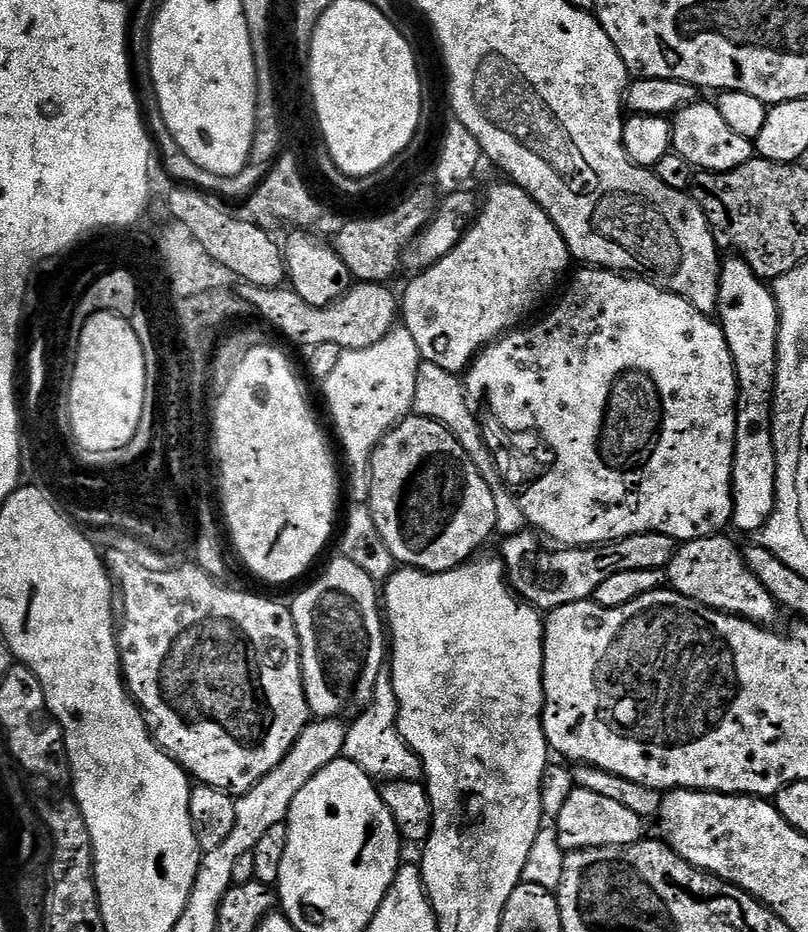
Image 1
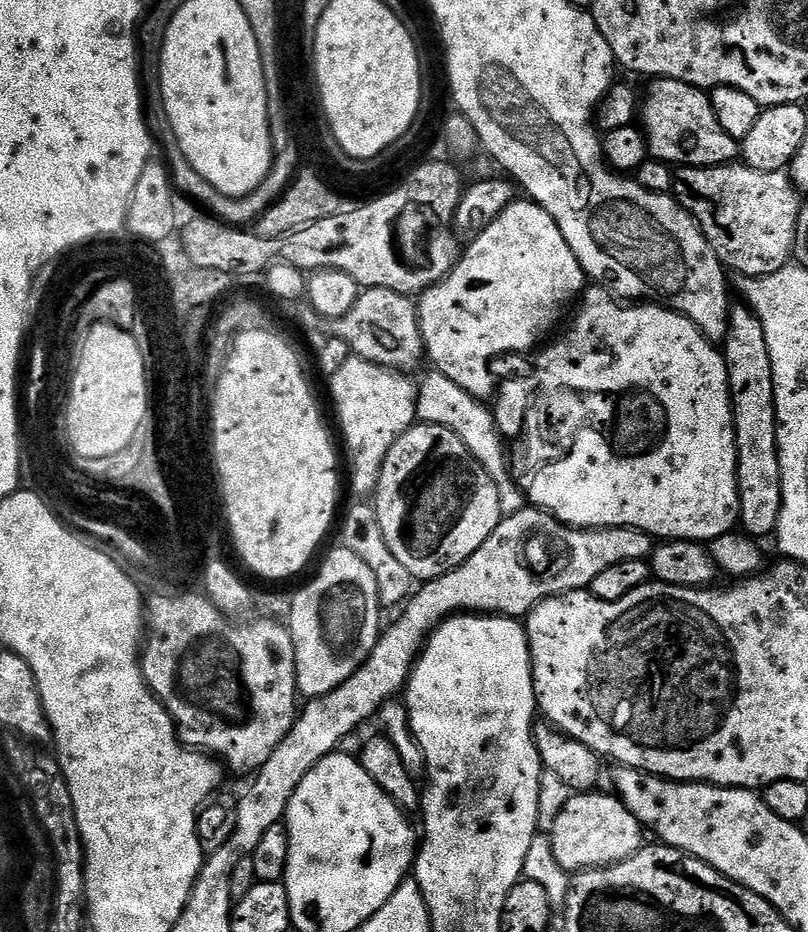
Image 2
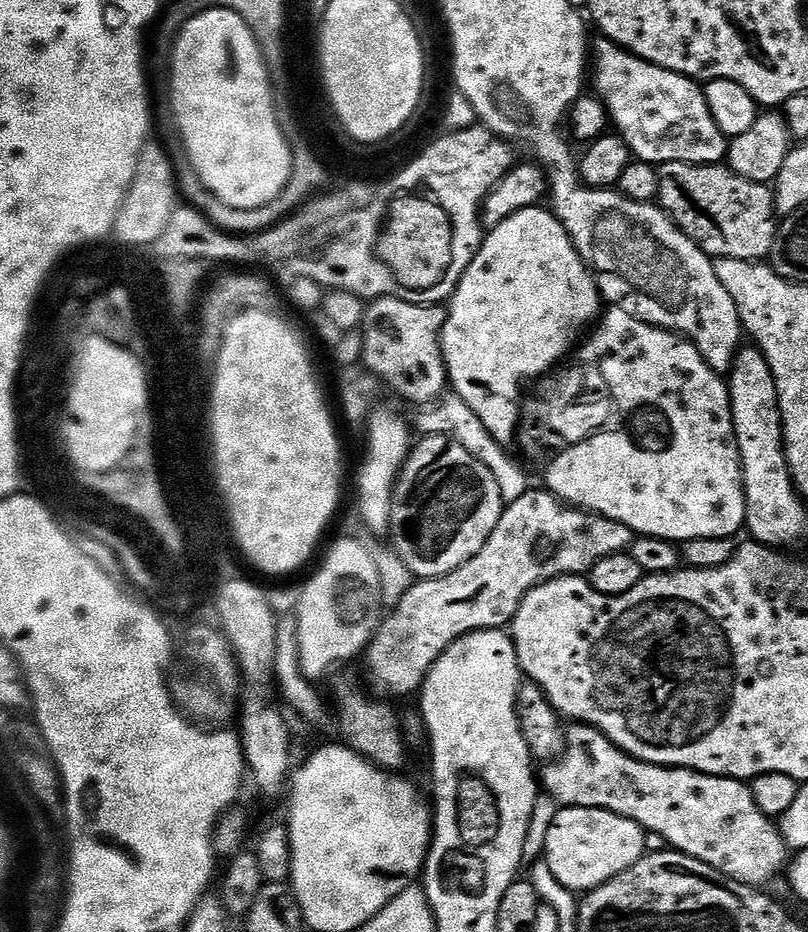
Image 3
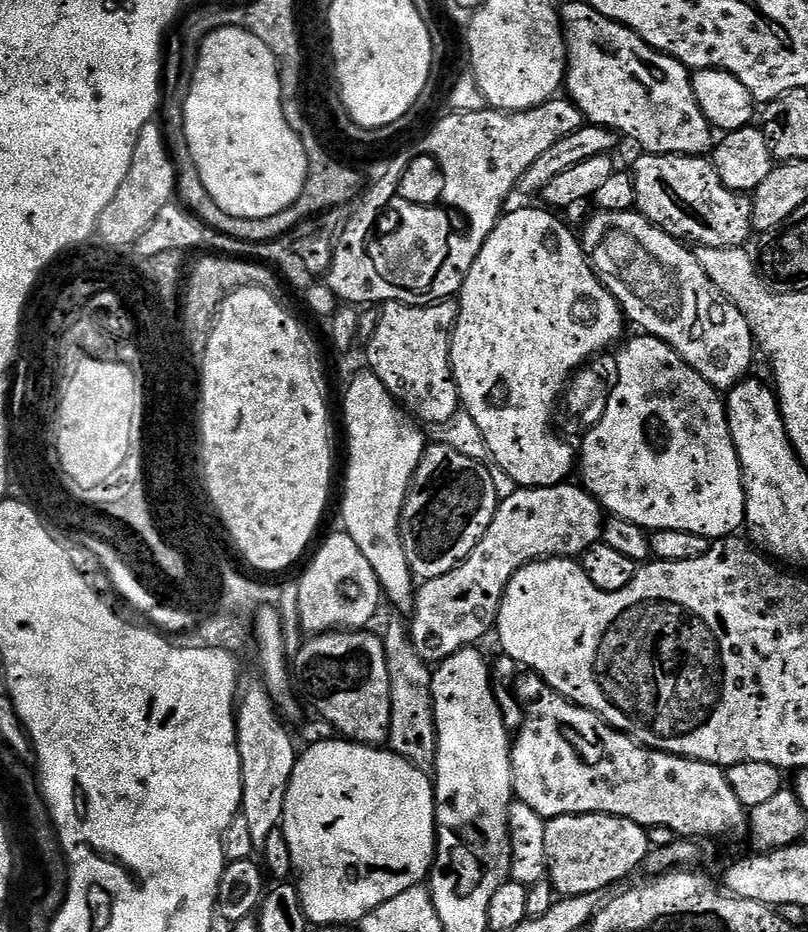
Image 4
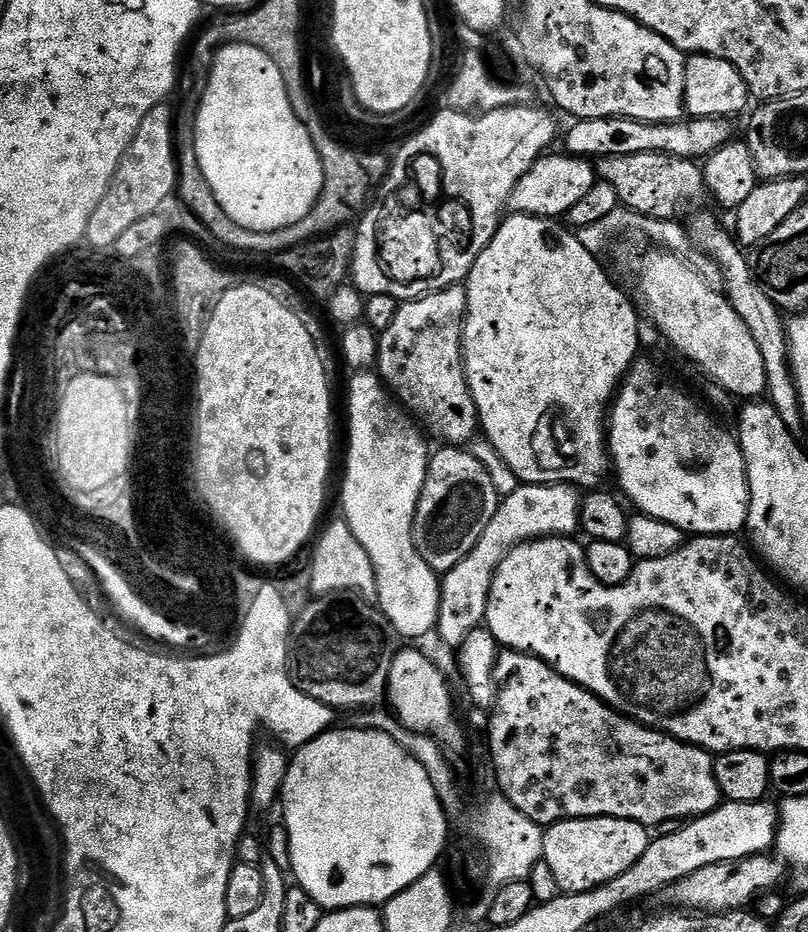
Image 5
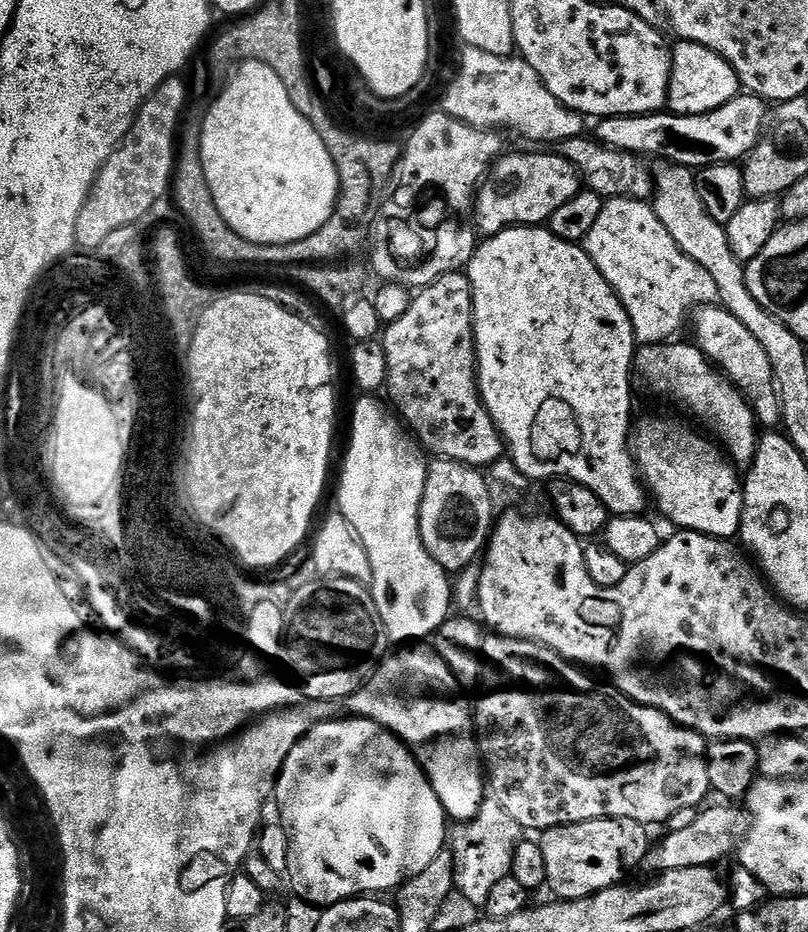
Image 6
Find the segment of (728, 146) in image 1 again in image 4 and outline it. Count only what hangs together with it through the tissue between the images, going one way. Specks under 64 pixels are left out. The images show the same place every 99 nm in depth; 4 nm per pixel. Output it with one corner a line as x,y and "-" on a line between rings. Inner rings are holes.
586,2
568,4
565,8
561,7
558,12
558,19
562,25
564,42
568,50
566,92
572,103
578,106
578,110
583,114
587,123
596,124
600,128
611,128
613,132
619,134
621,137
629,136
629,138
640,147
640,150
643,150
645,153
674,154
677,152
683,156
698,156
707,153
709,149
713,147
714,136
712,140
712,135
714,135
714,129
696,104
694,90
692,89
690,69
685,64
678,62
673,56
667,56
665,52
654,50
646,42
642,42
642,38
638,38
638,36
625,27
624,24
618,24
613,20
606,19
602,14
598,14
598,10
594,10

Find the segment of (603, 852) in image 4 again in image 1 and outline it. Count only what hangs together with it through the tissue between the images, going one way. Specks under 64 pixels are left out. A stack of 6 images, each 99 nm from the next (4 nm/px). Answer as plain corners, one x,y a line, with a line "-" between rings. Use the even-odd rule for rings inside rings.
579,787
566,799
565,806
554,820
558,842
565,853
587,848
629,848
642,839
644,826
645,821
629,807

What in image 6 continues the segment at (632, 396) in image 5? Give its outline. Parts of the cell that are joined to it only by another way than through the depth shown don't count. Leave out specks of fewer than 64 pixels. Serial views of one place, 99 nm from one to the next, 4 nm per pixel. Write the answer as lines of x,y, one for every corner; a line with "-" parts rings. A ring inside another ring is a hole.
644,416
641,420
639,417
634,424
634,439
630,447
651,499
653,496
661,514
670,523
676,524
672,526
685,532
701,532
707,536
716,536
720,540
732,540
739,533
742,522
742,480
739,475
736,477
737,469
722,451
719,443
713,442
703,431
700,432
695,432
676,420
667,420
664,416

